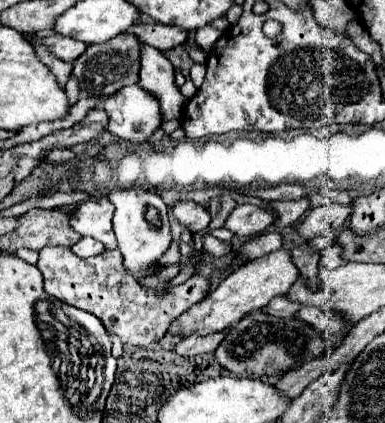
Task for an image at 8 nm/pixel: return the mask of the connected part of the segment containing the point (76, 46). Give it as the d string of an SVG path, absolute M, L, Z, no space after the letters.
M54 34L54 36L48 36L44 38L44 44L48 44L52 48L52 52L60 58L60 60L66 60L66 62L74 62L76 58L80 58L80 54L86 52L88 44L80 42L80 40L74 40L70 36L62 36L62 34Z

